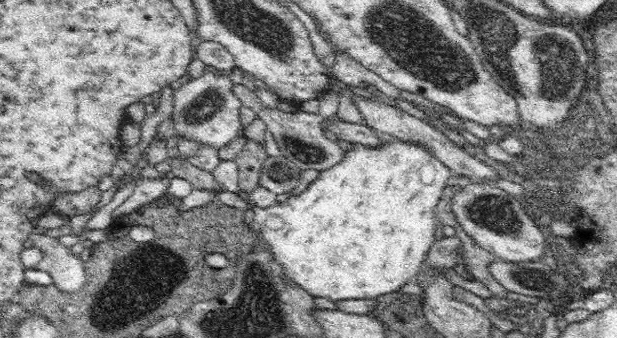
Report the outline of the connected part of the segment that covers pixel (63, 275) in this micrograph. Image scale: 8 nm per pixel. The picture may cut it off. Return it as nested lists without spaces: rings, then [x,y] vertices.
[[[32,233],[28,239],[45,254],[36,268],[51,274],[60,290],[78,296],[86,283],[84,262],[80,257],[70,256],[69,248],[64,247],[59,239],[45,234]]]

